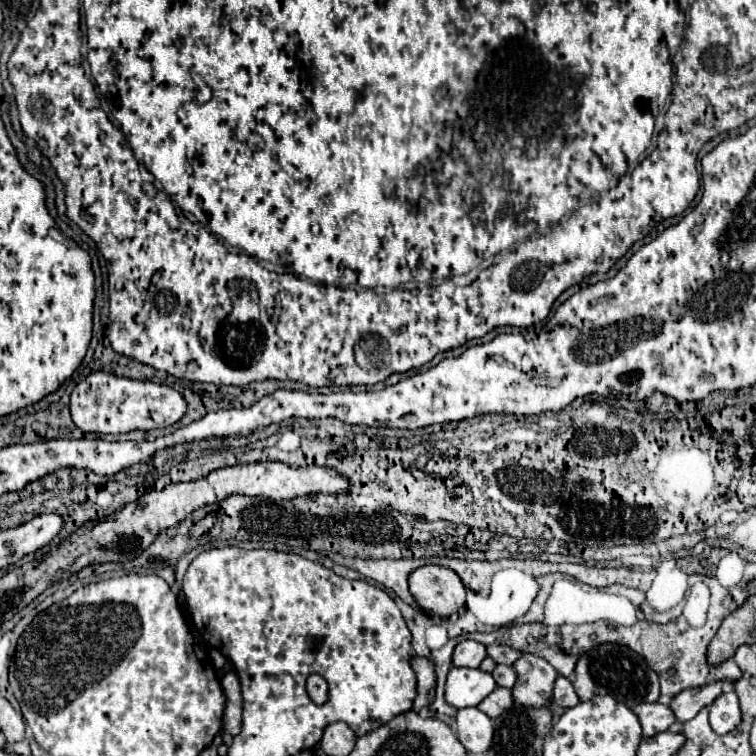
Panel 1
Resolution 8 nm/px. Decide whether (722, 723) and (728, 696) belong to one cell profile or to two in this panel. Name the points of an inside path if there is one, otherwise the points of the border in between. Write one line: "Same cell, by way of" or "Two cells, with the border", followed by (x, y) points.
Same cell, by way of (735, 716)

